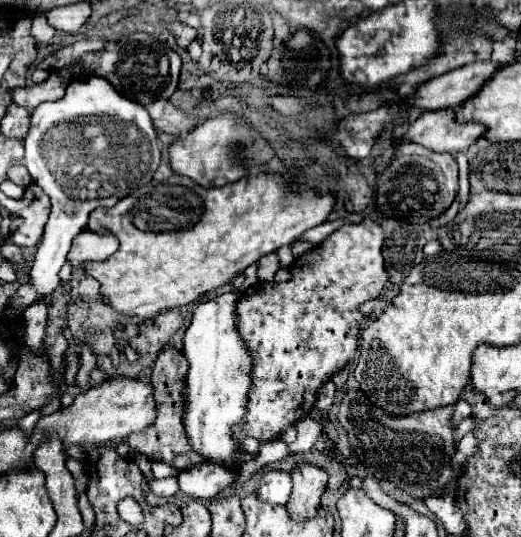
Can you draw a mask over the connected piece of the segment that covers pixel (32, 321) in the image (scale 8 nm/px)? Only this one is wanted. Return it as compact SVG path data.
M38 300L30 304L24 310L24 320L26 320L26 336L24 336L26 346L40 350L48 326L48 300Z

